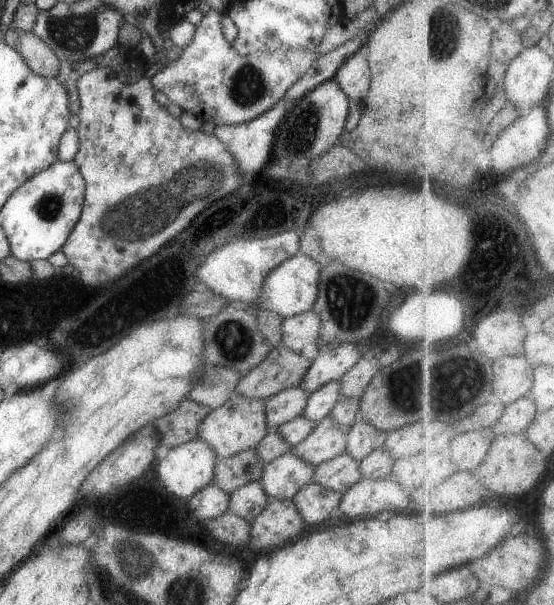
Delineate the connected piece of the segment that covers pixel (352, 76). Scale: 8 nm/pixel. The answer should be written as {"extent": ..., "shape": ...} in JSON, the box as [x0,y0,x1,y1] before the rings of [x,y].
{"extent":[333,49,371,102],"shape":[[[358,49],[348,60],[345,60],[333,79],[350,101],[364,102],[369,91],[371,70],[363,49]]]}

